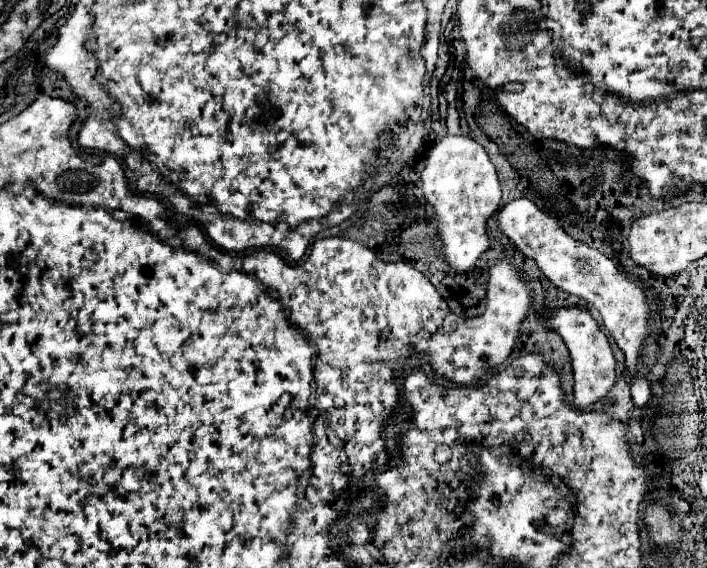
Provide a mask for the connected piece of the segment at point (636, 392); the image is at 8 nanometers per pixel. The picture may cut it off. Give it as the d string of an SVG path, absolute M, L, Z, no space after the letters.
M638 378L638 380L632 382L630 390L632 390L632 402L634 402L634 406L638 406L638 408L646 406L650 400L650 386L648 386L648 382L644 378Z

